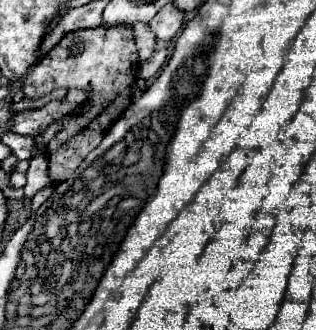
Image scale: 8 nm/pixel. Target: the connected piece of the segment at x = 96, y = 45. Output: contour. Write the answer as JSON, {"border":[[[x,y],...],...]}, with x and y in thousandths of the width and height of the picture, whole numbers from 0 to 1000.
{"border":[[[408,73],[377,79],[301,79],[218,97],[155,164],[130,176],[117,200],[92,212],[73,242],[79,297],[130,297],[174,267],[269,267],[288,327],[269,345],[218,358],[199,394],[155,430],[142,473],[155,485],[155,533],[174,558],[212,545],[237,509],[301,455],[339,394],[370,370],[415,315],[415,267],[434,236],[434,145],[421,121],[421,85]]]}

